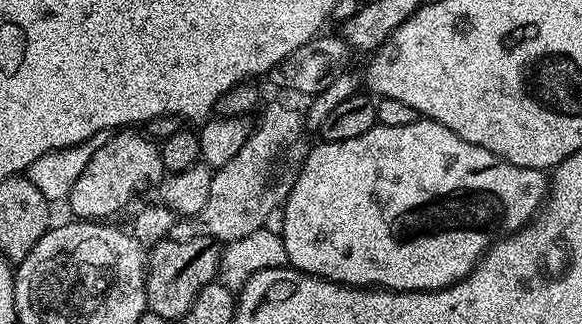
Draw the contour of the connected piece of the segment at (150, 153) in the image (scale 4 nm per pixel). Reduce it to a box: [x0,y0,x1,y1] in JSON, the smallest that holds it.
[66,127,165,222]

